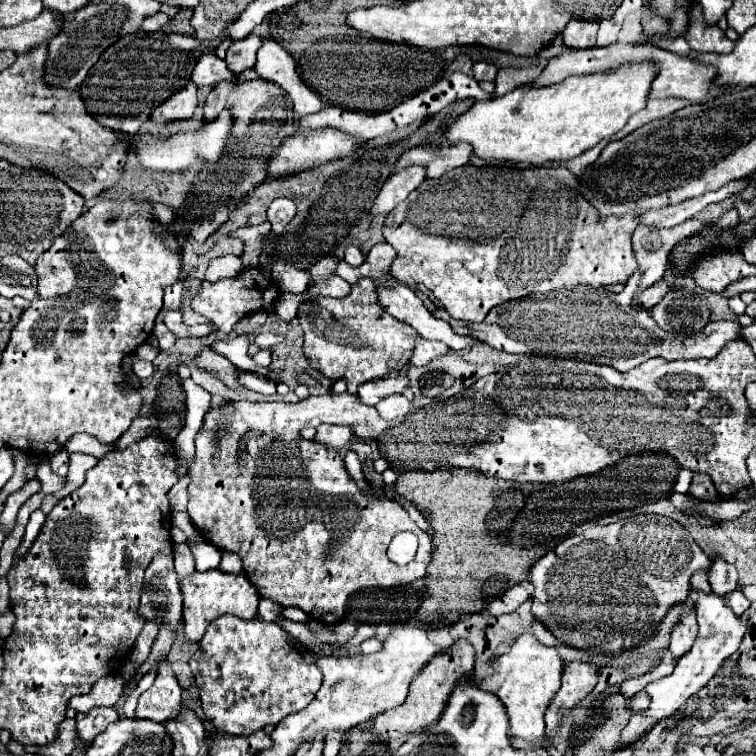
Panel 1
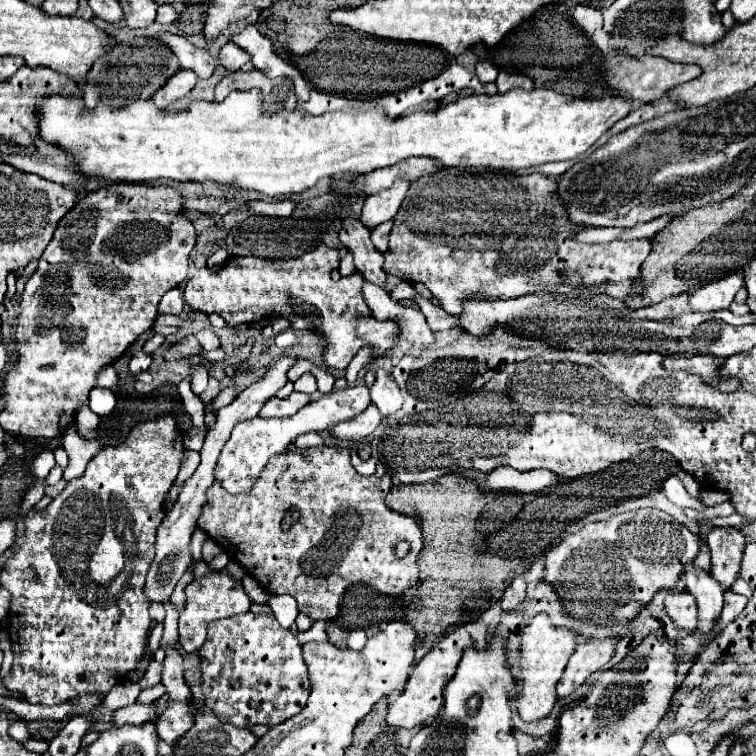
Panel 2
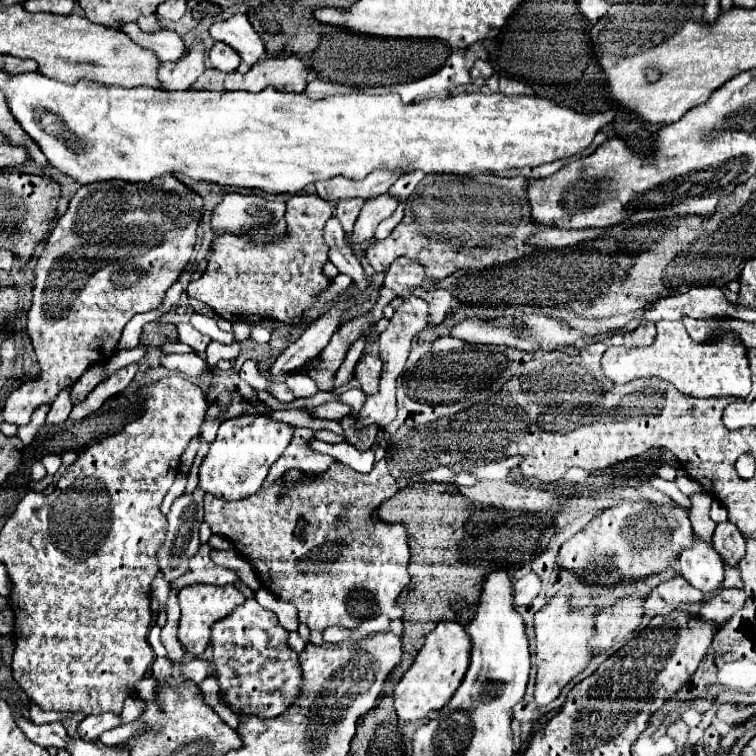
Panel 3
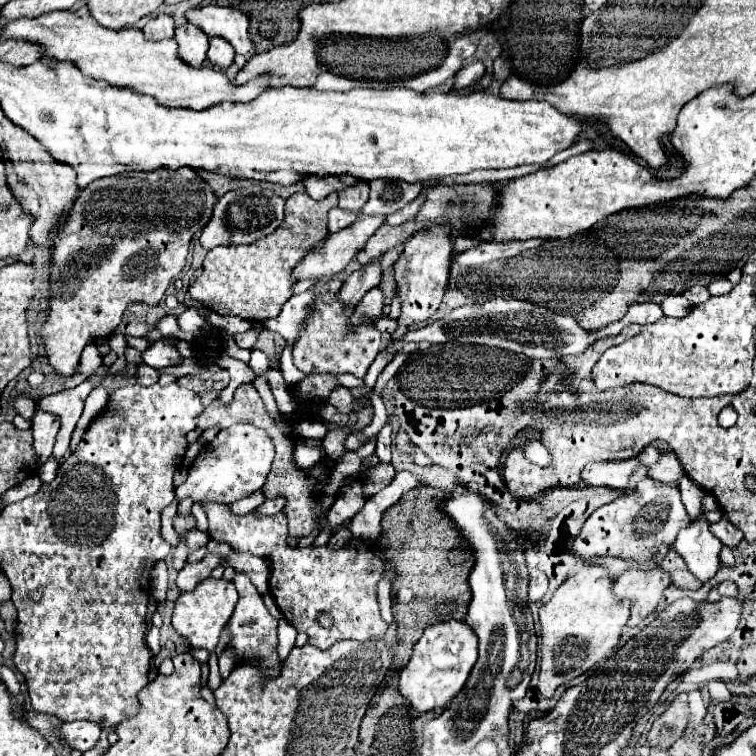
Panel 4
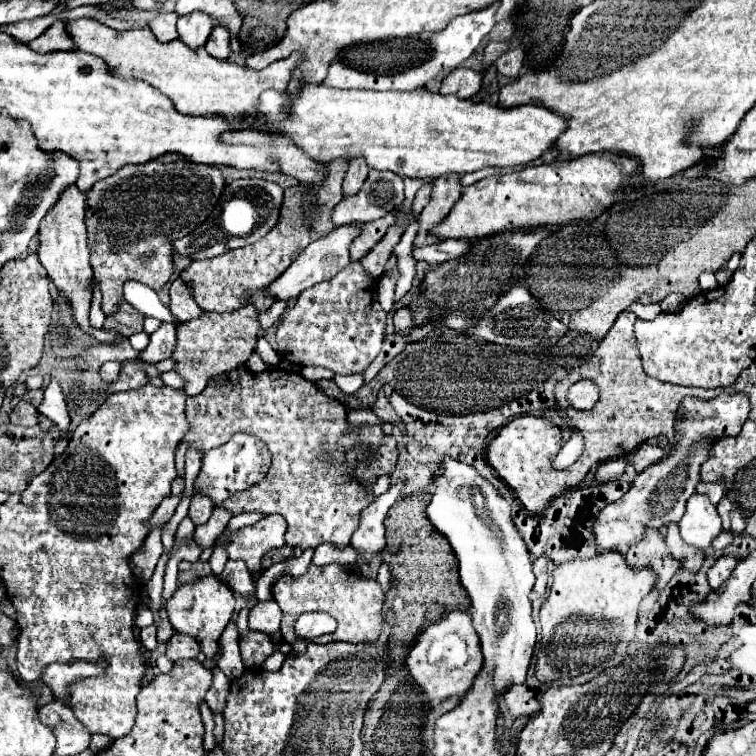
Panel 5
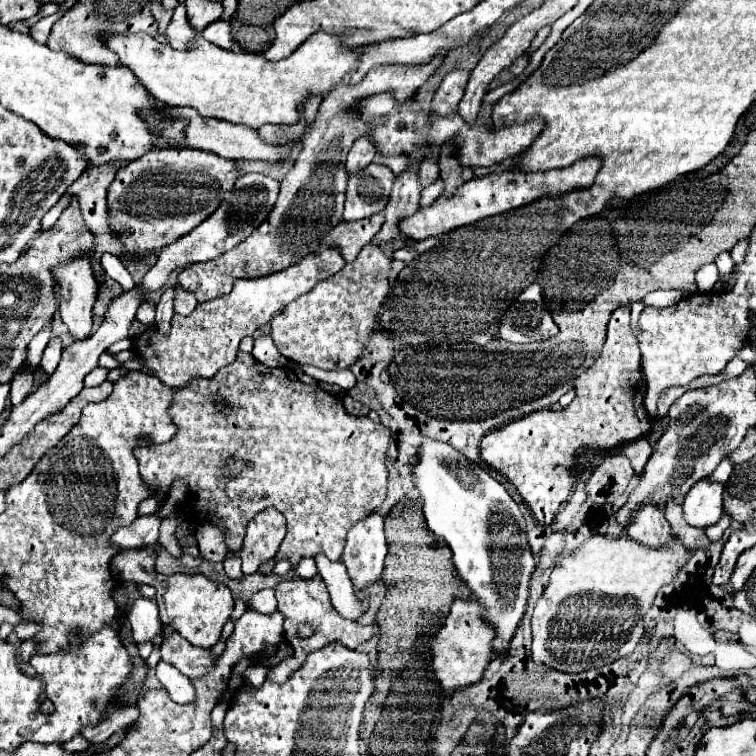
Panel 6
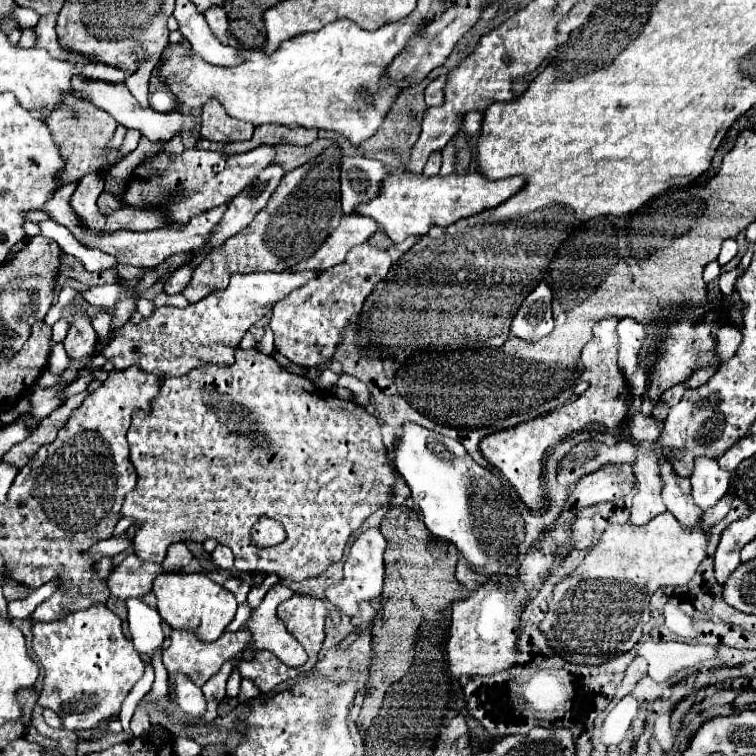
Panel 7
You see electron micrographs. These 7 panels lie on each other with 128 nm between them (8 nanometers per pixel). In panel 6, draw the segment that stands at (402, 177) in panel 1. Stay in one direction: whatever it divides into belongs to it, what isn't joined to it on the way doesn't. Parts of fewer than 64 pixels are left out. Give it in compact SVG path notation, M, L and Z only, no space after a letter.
M324 250L322 254L308 254L298 264L280 270L272 276L260 276L256 280L236 280L234 290L228 296L198 304L190 316L174 314L170 332L160 336L156 326L144 330L134 338L134 360L152 370L170 388L184 386L192 378L214 376L220 368L232 364L238 354L238 344L244 336L252 334L270 318L280 312L288 302L296 300L304 292L310 292L320 280L330 278L344 268L344 260L336 250Z

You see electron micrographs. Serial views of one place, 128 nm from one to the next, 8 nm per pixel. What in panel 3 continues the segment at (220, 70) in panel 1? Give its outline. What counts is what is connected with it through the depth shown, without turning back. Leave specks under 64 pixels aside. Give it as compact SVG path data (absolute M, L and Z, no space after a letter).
M124 24L122 30L132 36L132 40L136 40L136 44L144 46L144 48L150 48L156 52L156 56L162 60L162 62L168 62L168 60L178 60L184 52L184 42L182 38L172 32L172 30L156 30L156 32L142 32L138 28L138 24Z

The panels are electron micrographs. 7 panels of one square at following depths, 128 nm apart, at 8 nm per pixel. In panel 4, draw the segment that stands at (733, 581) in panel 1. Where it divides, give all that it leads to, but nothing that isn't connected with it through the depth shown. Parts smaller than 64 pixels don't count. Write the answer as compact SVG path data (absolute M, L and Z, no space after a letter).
M722 516L720 522L712 524L712 534L714 534L722 544L726 544L726 546L730 546L730 548L736 548L736 546L740 544L740 540L744 538L742 532L740 532L736 526L732 526L726 516Z

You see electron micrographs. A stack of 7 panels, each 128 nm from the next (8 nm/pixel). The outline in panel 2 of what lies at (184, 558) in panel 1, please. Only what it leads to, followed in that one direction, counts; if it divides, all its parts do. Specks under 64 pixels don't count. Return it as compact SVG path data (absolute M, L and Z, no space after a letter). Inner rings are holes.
M200 528L194 530L194 536L192 536L192 556L194 556L194 560L198 560L202 556L202 544L204 544L206 538L208 536L206 536L204 530L200 530ZM190 568L184 572L184 576L180 578L178 583L176 584L176 587L171 595L171 600L174 606L176 606L176 609L178 610L178 613L180 614L185 606L185 593L184 589L190 582L192 582L192 578L190 578Z

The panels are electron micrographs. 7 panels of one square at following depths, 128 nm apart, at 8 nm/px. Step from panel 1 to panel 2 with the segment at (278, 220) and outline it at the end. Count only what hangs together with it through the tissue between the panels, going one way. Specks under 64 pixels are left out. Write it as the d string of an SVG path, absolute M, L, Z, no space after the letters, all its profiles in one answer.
M250 200L246 202L246 208L250 214L256 216L290 216L296 208L292 200L276 200L276 202L260 202L260 200Z

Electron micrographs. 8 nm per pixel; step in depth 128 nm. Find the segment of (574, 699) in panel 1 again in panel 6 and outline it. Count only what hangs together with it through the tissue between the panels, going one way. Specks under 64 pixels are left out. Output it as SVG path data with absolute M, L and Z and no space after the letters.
M646 500L640 504L640 510L634 512L632 524L628 526L628 536L646 544L646 546L660 546L670 540L670 524L664 516L664 508Z

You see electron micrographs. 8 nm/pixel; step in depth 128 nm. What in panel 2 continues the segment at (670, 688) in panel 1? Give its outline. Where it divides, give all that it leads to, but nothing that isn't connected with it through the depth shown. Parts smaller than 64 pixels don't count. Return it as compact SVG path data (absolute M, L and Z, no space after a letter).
M694 564L686 566L686 572L682 574L684 586L690 594L694 594L698 602L698 628L704 634L710 634L714 620L718 618L722 604L724 604L724 588L716 584L716 578L710 574L710 570L702 570Z

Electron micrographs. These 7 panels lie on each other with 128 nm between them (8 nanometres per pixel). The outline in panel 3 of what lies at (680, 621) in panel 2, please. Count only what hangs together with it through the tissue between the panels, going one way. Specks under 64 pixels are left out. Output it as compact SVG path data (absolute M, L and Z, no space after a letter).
M680 574L670 580L664 580L656 590L666 602L672 602L672 604L704 600L704 594L700 590L692 588L692 584L688 584L688 580L684 580L684 576L680 576Z

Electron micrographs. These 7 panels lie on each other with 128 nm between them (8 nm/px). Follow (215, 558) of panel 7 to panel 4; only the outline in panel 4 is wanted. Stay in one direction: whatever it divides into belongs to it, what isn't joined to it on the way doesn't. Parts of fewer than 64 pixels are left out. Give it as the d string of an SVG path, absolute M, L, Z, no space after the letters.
M234 572L234 586L240 594L240 600L234 608L234 614L228 622L228 628L232 634L230 646L234 648L234 652L238 656L238 664L248 662L248 664L258 666L264 674L276 676L282 666L282 662L278 660L278 654L276 654L276 624L278 624L278 620L272 618L270 612L266 610L262 596L258 594L256 586L250 582L246 572Z

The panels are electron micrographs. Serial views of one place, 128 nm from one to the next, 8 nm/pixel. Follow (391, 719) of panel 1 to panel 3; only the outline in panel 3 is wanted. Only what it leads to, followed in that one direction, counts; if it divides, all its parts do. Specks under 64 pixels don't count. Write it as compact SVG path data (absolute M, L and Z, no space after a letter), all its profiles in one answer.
M438 622L438 626L426 636L414 664L402 676L394 690L394 708L398 718L414 722L426 718L432 710L440 710L454 696L464 672L468 670L468 652L472 650L472 640L468 640L466 630L458 622Z

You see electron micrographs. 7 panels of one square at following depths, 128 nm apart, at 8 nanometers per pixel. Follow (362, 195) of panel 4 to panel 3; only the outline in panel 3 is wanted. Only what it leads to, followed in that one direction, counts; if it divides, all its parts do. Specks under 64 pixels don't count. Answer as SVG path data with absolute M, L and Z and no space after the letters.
M352 198L352 200L340 200L338 202L338 206L336 206L336 218L342 222L342 226L344 226L344 230L348 234L352 232L352 226L354 226L354 222L358 218L358 212L364 206L364 202L366 200L356 200L356 198Z

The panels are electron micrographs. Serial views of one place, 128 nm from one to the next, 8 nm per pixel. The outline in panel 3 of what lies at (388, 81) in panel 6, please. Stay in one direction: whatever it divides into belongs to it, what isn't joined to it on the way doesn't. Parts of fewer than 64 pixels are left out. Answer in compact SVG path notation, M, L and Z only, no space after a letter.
M296 194L296 196L292 196L292 198L286 202L286 232L284 232L280 238L274 238L272 242L266 242L266 244L254 244L254 242L250 242L248 238L244 238L244 236L234 236L234 234L218 236L218 238L214 240L214 244L212 244L210 258L208 258L208 266L206 266L204 274L202 274L196 282L190 282L186 294L188 294L190 298L202 300L202 302L204 302L206 306L210 306L218 316L222 316L222 318L226 318L226 320L230 320L230 322L248 322L248 324L252 324L252 322L262 322L264 318L266 318L266 320L274 320L274 312L302 312L302 310L306 310L306 308L310 306L312 298L314 298L322 288L326 288L328 282L330 282L330 280L322 274L322 266L329 261L329 248L326 246L324 238L322 238L322 230L324 230L326 220L332 216L332 212L334 212L334 204L332 204L332 202L326 202L326 200L322 200L320 196L316 196L316 194L310 194L310 196L306 196L306 194Z

